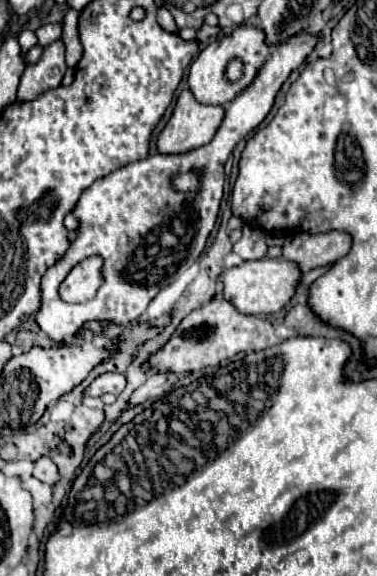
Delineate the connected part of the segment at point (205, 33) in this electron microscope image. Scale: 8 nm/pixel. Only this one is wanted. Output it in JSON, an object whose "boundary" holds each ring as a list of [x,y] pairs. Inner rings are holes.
{"boundary":[[[206,23],[197,31],[197,40],[206,42],[211,37],[217,37],[221,32],[218,25],[210,26]]]}

